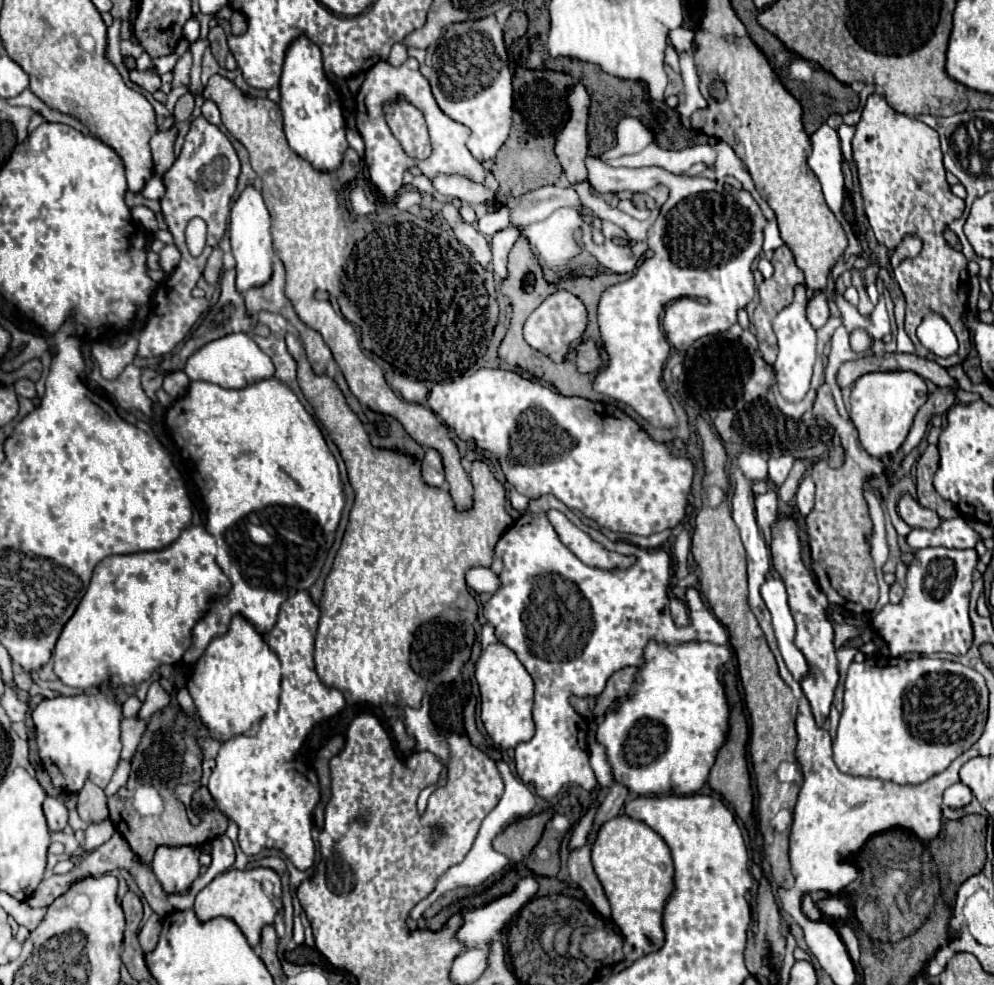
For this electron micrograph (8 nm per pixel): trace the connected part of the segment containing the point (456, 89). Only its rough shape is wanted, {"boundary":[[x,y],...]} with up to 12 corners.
{"boundary":[[496,16],[450,24],[432,56],[440,110],[488,162],[512,124]]}

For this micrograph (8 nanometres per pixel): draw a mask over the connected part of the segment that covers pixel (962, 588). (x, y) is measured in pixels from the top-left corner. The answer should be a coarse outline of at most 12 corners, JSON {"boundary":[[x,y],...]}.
{"boundary":[[916,550],[872,626],[892,656],[966,654],[978,554]]}

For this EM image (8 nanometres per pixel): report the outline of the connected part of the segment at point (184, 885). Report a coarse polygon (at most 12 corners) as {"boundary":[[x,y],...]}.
{"boundary":[[196,846],[156,850],[166,894],[186,894],[200,874]]}

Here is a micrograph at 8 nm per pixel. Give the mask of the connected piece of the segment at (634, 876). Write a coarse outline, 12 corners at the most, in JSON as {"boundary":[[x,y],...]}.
{"boundary":[[644,822],[602,826],[594,870],[634,962],[664,946],[668,844]]}

